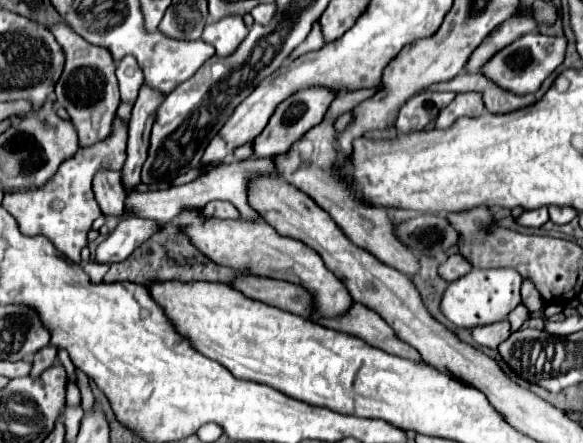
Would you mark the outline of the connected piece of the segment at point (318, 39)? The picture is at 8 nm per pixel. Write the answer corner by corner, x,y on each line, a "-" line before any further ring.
315,22
315,26
311,28
309,38
307,38
303,44
299,44
299,46
293,50
293,54
289,54
289,60
295,60
295,58
299,58
299,56
305,54
305,52
309,52
309,50
319,50
319,48
323,48
323,46
325,46
325,40
323,40
323,32
321,32
321,24

